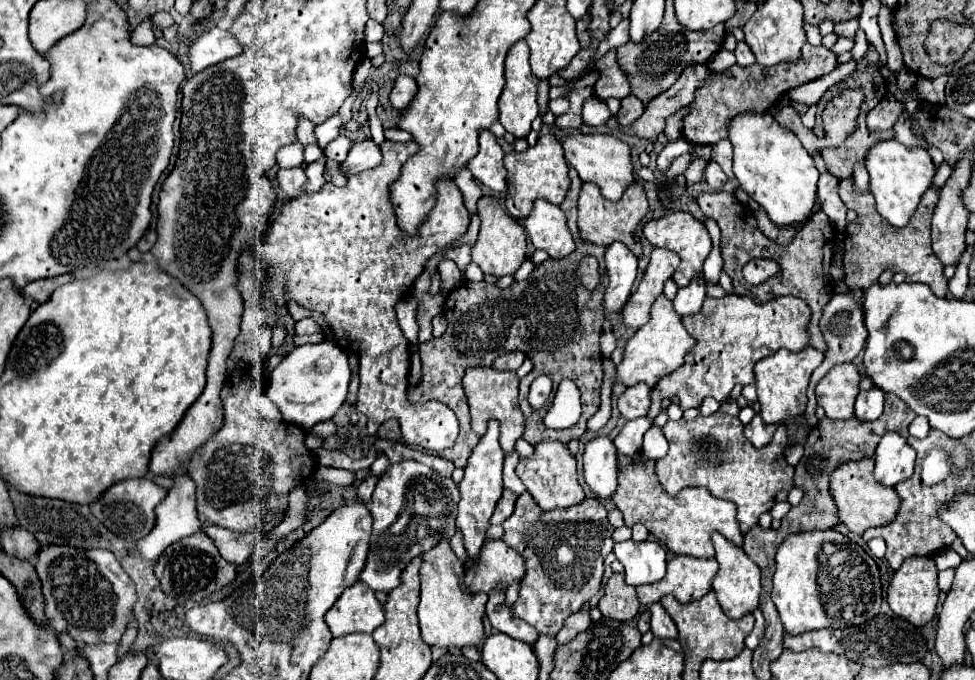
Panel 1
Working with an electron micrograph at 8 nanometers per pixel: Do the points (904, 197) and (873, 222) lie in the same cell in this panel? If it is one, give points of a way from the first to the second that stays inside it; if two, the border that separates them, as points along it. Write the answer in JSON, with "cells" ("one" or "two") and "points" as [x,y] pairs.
{"cells":"two","points":[[870,192],[875,198],[879,213],[893,227],[902,229],[910,223],[911,217],[918,210],[919,203],[922,202],[923,195],[933,187]]}

